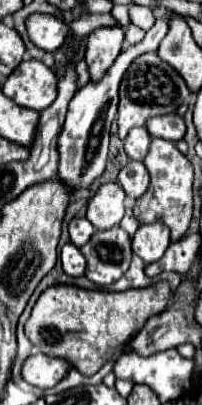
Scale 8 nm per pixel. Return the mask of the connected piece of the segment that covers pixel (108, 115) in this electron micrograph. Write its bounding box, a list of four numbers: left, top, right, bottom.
[56,18,170,192]

